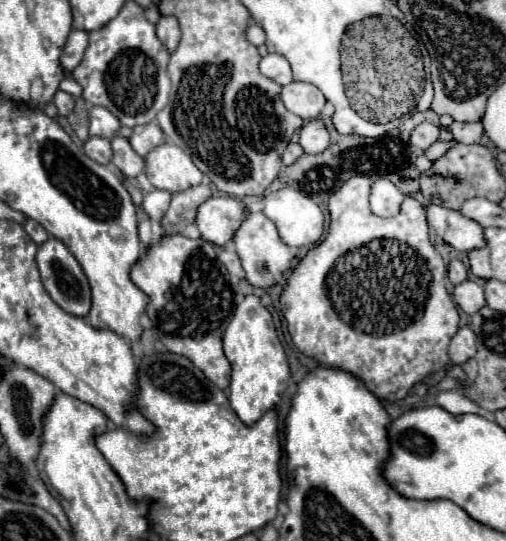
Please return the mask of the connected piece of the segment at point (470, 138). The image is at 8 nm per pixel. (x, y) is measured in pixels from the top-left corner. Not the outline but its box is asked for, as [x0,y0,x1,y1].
[449,121,483,143]

